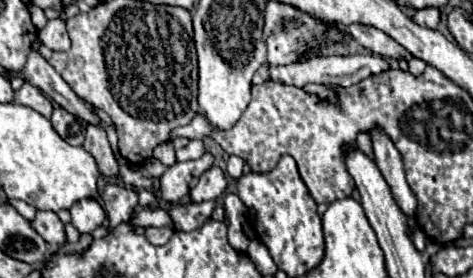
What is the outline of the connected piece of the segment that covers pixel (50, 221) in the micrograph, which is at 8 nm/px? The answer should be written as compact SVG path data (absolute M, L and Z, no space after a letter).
M38 211L36 219L32 221L32 227L54 247L60 247L66 243L64 223L58 219L54 211Z

